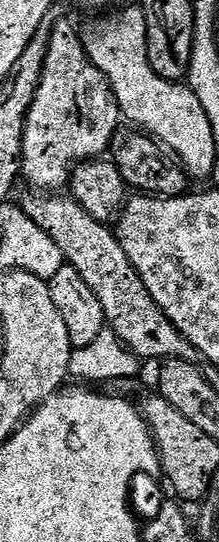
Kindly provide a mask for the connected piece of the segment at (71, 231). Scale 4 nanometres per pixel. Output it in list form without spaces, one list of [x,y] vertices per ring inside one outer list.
[[[28,192],[19,199],[23,213],[31,216],[63,252],[66,263],[83,276],[87,288],[99,296],[103,304],[108,329],[119,336],[119,340],[138,360],[145,358],[182,358],[188,362],[200,363],[201,353],[190,344],[171,324],[169,317],[151,300],[151,292],[143,284],[139,272],[127,260],[127,252],[119,244],[116,233],[106,223],[95,220],[72,198],[72,196],[46,196],[41,192]]]

